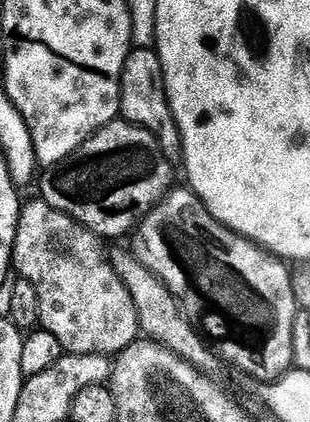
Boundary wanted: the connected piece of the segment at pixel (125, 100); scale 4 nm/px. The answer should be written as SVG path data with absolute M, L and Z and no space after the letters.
M132 47L121 74L121 94L119 95L119 110L122 119L129 124L136 124L138 128L149 130L153 138L167 155L167 163L179 166L183 163L183 139L179 133L177 122L173 118L173 110L169 106L169 98L163 81L161 58L154 47Z

